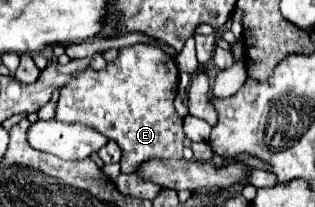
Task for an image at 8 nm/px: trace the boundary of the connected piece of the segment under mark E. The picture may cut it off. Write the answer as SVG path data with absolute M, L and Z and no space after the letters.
M137 43L123 47L115 61L107 63L105 69L83 69L63 89L57 103L57 119L65 123L93 125L105 137L113 139L122 150L121 173L135 173L141 163L151 159L181 159L183 157L183 119L177 115L173 101L177 93L177 65L163 49L151 43Z

